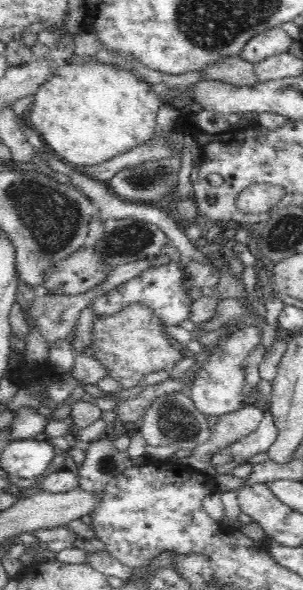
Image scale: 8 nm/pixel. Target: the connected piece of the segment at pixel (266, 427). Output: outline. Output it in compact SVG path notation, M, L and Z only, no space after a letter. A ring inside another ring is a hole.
M265 413L255 432L229 447L234 456L234 464L246 462L248 458L253 458L262 452L268 453L269 448L278 442L279 436L280 427L276 424L273 414Z

